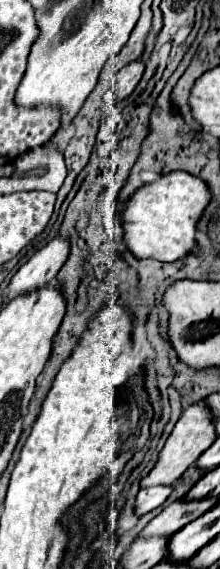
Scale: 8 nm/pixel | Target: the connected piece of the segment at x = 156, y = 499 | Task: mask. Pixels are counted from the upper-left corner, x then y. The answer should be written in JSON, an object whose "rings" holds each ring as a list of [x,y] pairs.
{"rings":[[[152,486],[152,488],[144,488],[136,494],[134,500],[134,514],[136,516],[144,516],[146,512],[158,508],[172,492],[172,486]]]}

